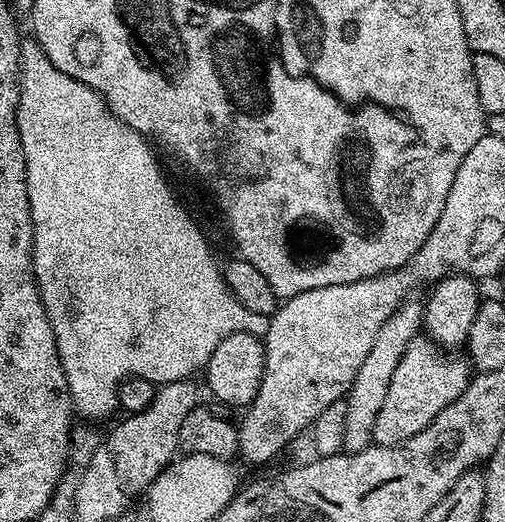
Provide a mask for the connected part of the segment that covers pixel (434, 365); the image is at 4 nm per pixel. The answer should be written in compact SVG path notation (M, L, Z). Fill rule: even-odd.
M416 336L405 348L405 356L401 356L401 364L393 372L393 380L389 380L389 392L385 392L385 401L381 403L381 412L377 412L377 424L373 424L373 442L377 446L396 446L413 436L417 436L433 419L441 413L461 392L465 392L467 383L473 377L472 367L466 357L454 358L451 352L444 353L426 336Z

